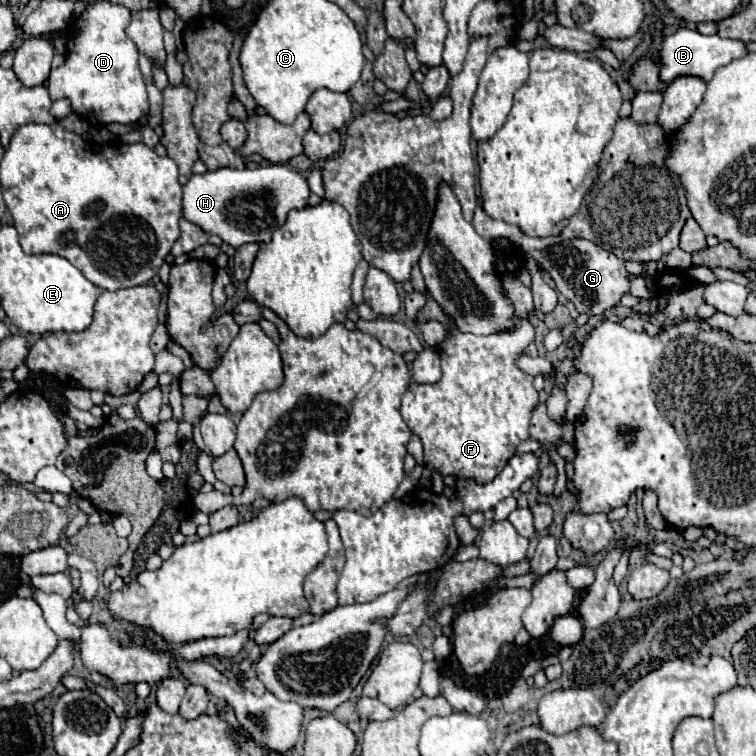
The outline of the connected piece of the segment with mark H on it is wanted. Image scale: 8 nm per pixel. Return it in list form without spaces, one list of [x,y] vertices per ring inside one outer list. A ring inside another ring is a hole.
[[[287,164],[259,166],[255,170],[219,168],[215,172],[191,176],[191,180],[183,186],[183,218],[191,220],[193,224],[203,228],[207,234],[217,234],[219,238],[223,238],[223,242],[231,244],[233,248],[239,248],[241,244],[247,244],[247,242],[269,242],[271,228],[265,228],[265,230],[239,228],[235,222],[227,220],[229,204],[235,204],[237,198],[245,198],[245,196],[265,196],[271,202],[271,210],[273,210],[277,226],[281,226],[286,221],[291,208],[307,206],[309,194],[311,194],[311,190],[307,186],[307,180],[301,176],[301,172],[295,172]]]

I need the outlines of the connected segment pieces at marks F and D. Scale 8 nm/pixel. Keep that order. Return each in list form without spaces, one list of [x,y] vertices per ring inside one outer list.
[[[523,320],[523,324],[515,332],[503,332],[503,336],[471,336],[471,334],[455,332],[455,330],[451,330],[447,334],[447,338],[443,340],[443,344],[439,344],[439,356],[441,356],[441,368],[443,368],[441,380],[435,382],[435,384],[417,384],[417,382],[411,382],[409,388],[405,390],[403,398],[401,398],[401,416],[403,416],[405,424],[409,426],[409,430],[413,434],[417,434],[419,440],[423,442],[423,448],[425,448],[425,464],[429,468],[439,470],[443,476],[449,474],[449,476],[457,476],[457,478],[473,478],[473,480],[477,480],[481,484],[487,484],[487,482],[491,482],[503,470],[503,466],[507,464],[507,460],[511,456],[515,456],[517,446],[521,442],[525,442],[525,440],[529,440],[529,420],[531,420],[533,408],[539,404],[539,394],[533,388],[533,376],[523,374],[515,366],[515,360],[527,348],[529,342],[533,342],[533,340],[535,340],[535,328],[531,326],[529,320]]]
[[[109,2],[93,4],[83,16],[75,18],[65,34],[67,60],[57,70],[51,70],[47,80],[51,100],[67,98],[75,114],[89,124],[133,124],[149,110],[145,82],[137,64],[137,46],[125,34],[129,10]]]

